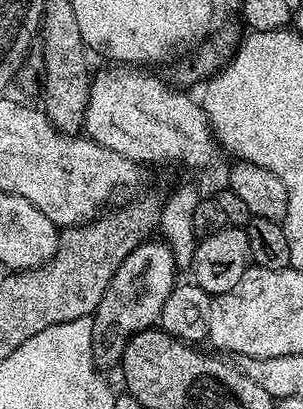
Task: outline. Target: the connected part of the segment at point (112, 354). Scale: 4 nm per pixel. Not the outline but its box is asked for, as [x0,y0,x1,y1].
[93,238,179,365]

